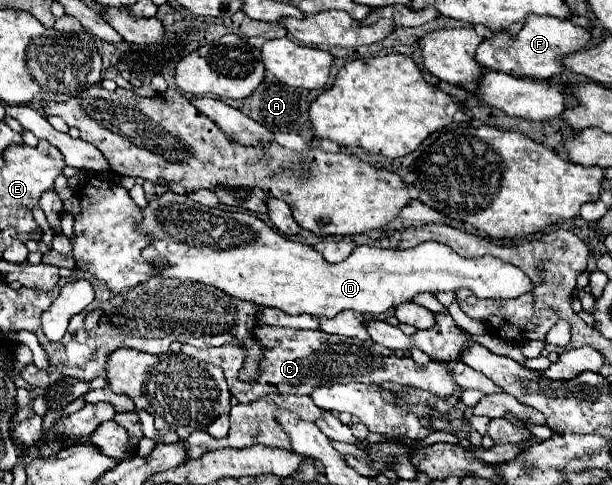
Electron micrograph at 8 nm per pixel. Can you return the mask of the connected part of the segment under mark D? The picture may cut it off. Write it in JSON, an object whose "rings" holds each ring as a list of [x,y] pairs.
{"rings":[[[166,192],[144,208],[140,230],[150,232],[154,238],[142,250],[144,258],[148,262],[160,258],[170,264],[160,276],[204,282],[236,298],[280,308],[292,316],[306,312],[332,318],[340,310],[356,310],[368,318],[392,312],[398,304],[412,302],[422,292],[436,294],[468,288],[476,298],[504,300],[534,290],[534,282],[518,266],[492,256],[468,260],[436,242],[422,242],[406,250],[362,244],[346,260],[330,264],[312,246],[286,238],[254,214],[208,208],[190,196],[174,192]]]}

